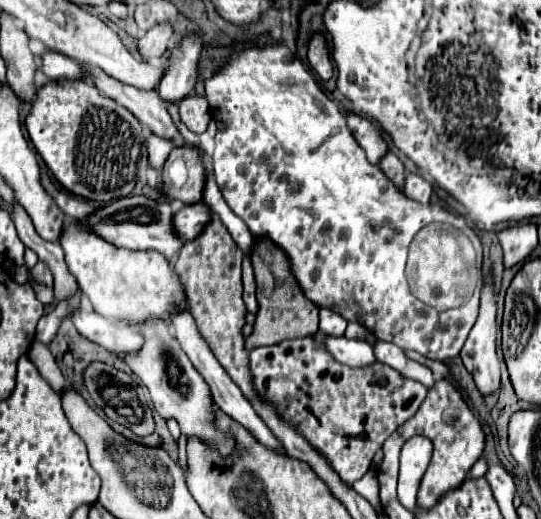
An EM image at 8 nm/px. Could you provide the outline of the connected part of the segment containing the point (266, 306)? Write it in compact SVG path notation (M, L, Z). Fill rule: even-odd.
M260 238L252 252L252 266L258 284L258 316L254 324L254 334L246 340L246 350L256 348L260 344L276 344L286 338L302 338L318 332L318 308L306 300L296 278L290 272L290 264L286 254L272 244L268 238Z

